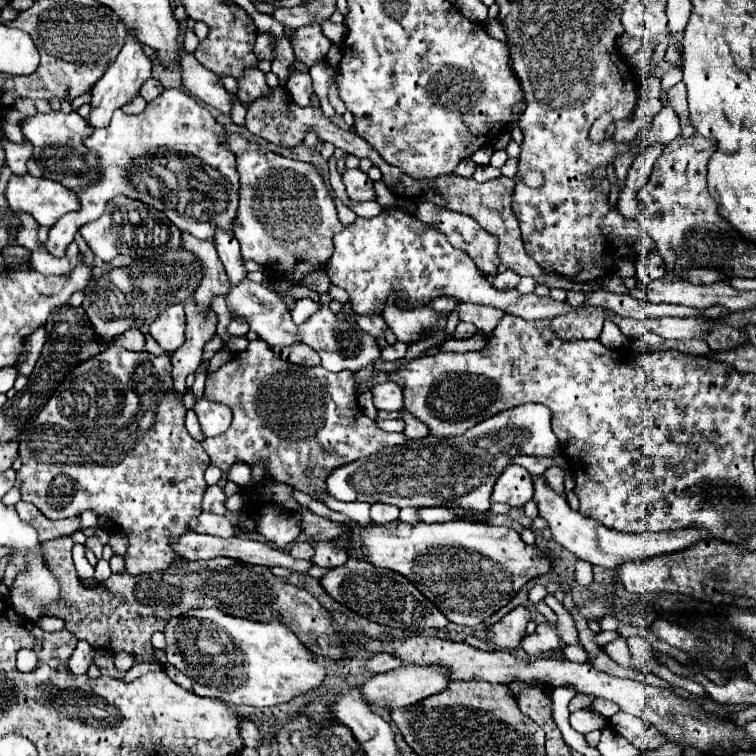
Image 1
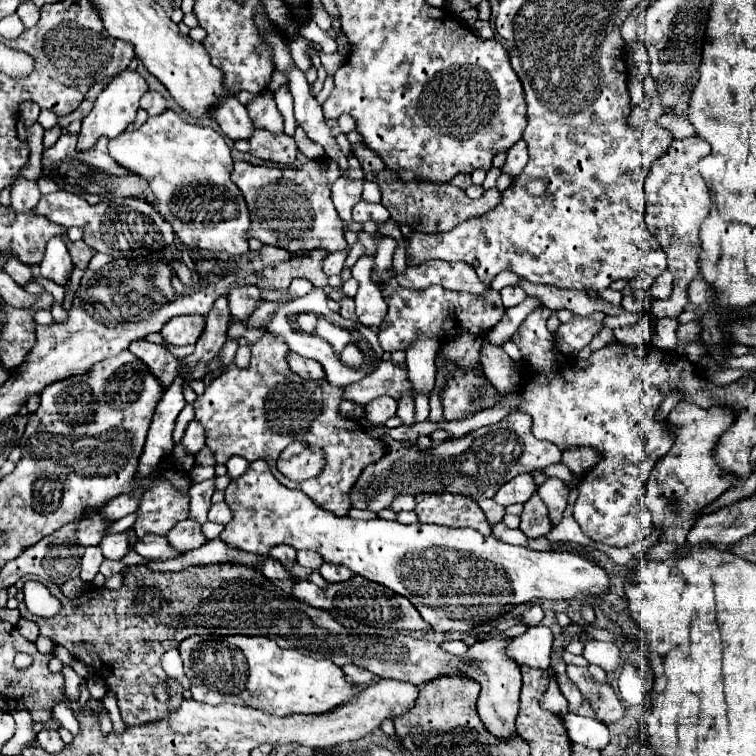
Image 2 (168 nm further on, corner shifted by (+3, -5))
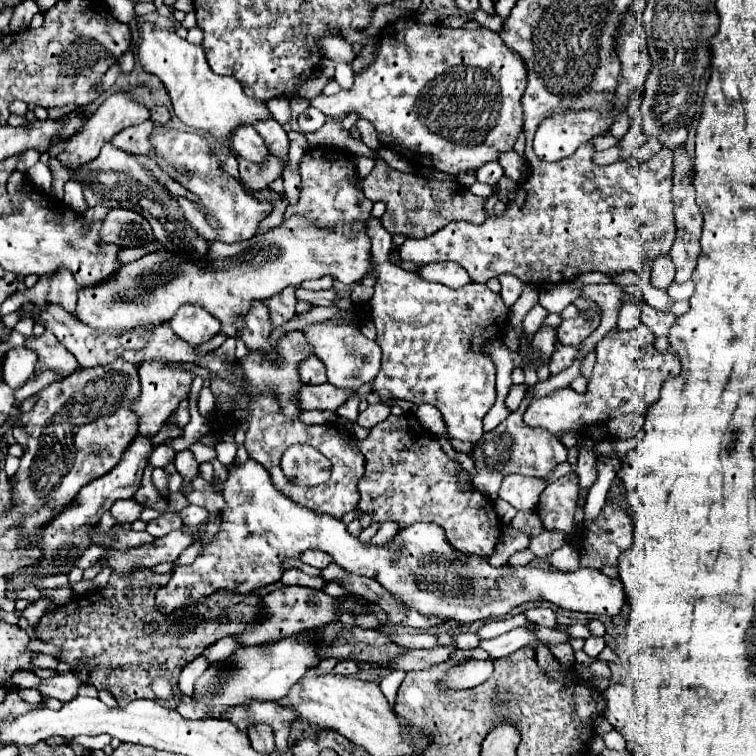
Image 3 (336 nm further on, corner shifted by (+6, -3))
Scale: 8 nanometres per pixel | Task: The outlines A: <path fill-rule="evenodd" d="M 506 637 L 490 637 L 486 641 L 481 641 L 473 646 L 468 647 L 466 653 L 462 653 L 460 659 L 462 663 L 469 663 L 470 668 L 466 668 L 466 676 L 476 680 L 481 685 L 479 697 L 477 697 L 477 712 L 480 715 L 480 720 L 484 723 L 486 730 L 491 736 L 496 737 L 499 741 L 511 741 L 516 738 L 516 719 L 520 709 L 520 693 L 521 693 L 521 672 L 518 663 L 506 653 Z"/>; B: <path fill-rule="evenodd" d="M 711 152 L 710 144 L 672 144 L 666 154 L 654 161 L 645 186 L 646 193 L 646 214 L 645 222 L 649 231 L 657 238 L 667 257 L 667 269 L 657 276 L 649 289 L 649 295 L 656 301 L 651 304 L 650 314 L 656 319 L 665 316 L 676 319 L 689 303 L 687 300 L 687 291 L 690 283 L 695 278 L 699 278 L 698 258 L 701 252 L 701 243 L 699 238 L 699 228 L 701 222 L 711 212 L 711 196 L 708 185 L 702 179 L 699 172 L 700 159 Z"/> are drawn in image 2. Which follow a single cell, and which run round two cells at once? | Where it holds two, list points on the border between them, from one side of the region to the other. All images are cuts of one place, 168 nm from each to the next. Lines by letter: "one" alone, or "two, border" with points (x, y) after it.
A: one
B: two, border (667, 268), (672, 275), (672, 291), (669, 296), (656, 300)

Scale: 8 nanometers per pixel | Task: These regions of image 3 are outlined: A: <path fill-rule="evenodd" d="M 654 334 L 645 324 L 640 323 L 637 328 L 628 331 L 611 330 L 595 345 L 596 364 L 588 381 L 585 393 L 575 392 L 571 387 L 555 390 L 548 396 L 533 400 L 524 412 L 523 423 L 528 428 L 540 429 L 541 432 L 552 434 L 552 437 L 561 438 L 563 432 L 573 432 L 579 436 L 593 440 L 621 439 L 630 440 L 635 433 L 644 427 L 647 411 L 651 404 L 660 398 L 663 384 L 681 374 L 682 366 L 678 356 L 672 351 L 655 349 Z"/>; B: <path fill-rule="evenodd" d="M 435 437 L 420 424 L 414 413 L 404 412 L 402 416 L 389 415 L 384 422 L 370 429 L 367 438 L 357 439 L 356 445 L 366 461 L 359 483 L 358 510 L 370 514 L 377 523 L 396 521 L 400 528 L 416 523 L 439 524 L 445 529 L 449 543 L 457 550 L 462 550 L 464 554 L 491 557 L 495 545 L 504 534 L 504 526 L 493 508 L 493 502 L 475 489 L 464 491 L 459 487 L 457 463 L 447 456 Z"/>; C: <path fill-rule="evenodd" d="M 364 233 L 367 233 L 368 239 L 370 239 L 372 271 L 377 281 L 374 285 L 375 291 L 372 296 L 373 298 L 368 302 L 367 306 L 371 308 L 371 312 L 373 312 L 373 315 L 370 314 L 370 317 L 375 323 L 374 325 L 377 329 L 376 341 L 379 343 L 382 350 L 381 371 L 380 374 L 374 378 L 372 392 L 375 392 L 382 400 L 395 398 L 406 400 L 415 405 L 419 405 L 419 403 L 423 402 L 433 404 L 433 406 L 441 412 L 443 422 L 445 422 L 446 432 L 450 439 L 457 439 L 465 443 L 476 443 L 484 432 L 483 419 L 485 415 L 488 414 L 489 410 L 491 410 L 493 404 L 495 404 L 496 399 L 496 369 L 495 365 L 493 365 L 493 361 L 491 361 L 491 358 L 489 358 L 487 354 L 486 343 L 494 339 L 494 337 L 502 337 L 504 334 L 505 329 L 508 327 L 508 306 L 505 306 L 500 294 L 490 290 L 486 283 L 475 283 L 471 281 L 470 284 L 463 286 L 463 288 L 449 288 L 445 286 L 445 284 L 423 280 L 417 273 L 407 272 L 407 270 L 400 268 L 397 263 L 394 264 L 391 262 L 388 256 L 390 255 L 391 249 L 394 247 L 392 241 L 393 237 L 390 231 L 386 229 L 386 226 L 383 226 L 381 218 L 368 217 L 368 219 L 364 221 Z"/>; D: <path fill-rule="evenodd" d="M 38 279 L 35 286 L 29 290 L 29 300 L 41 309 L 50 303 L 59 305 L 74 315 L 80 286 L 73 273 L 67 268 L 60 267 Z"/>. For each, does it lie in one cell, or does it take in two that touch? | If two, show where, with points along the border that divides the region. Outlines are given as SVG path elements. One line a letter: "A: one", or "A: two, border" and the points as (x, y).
A: one
B: one
C: one
D: one

